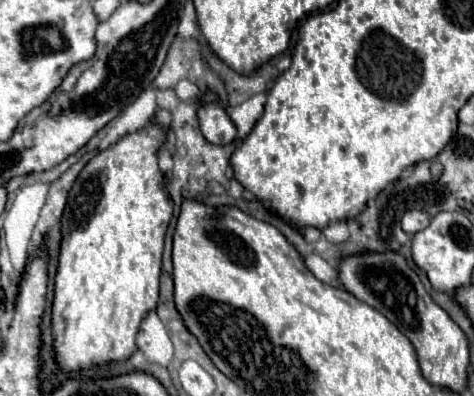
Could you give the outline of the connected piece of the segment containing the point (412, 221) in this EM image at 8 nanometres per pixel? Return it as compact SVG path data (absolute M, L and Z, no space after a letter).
M408 210L402 216L402 230L408 234L414 234L422 228L426 228L430 222L430 214L426 214L424 210Z

